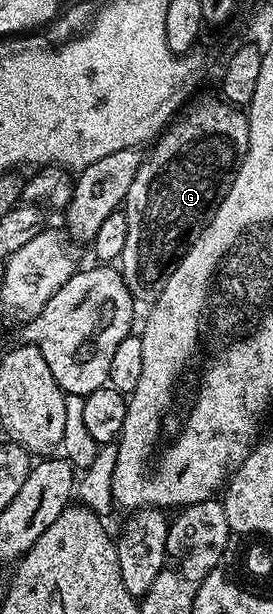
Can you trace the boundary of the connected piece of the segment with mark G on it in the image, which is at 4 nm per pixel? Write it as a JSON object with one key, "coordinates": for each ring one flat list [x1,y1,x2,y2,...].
{"coordinates":[[216,97,198,102,193,109,185,108,155,138,152,154,141,160,138,175,134,175,130,191,126,191,122,206,126,215,126,243,118,258,118,270,137,302,155,301,164,278,178,267,222,199,226,199,248,154,247,112]]}

